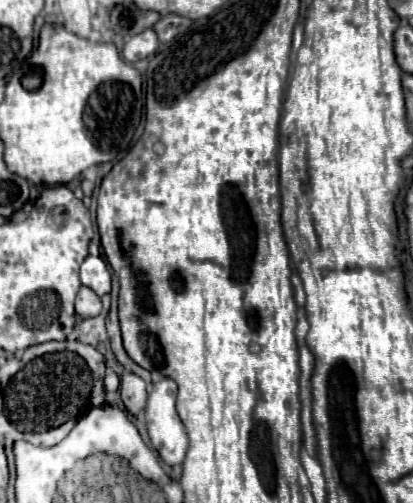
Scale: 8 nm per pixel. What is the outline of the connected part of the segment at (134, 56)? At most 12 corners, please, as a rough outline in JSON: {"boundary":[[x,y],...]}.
{"boundary":[[144,30],[124,44],[128,62],[148,58],[158,48],[154,30]]}

